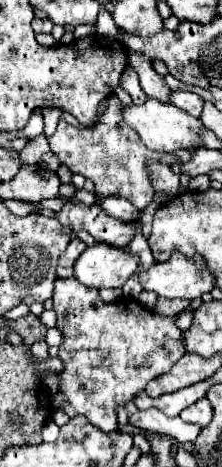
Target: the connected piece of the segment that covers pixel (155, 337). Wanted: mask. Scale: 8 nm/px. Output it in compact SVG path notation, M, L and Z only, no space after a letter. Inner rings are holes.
M56 279L54 283L54 311L58 315L58 329L64 335L64 343L60 345L60 359L64 363L64 371L60 373L60 391L66 395L66 411L70 417L86 415L96 427L102 431L116 429L116 407L132 401L132 397L144 391L146 383L162 373L166 373L182 355L184 347L180 343L182 331L176 325L174 317L166 317L154 311L144 309L138 301L120 299L114 303L104 303L98 297L98 289L88 289L76 279Z

